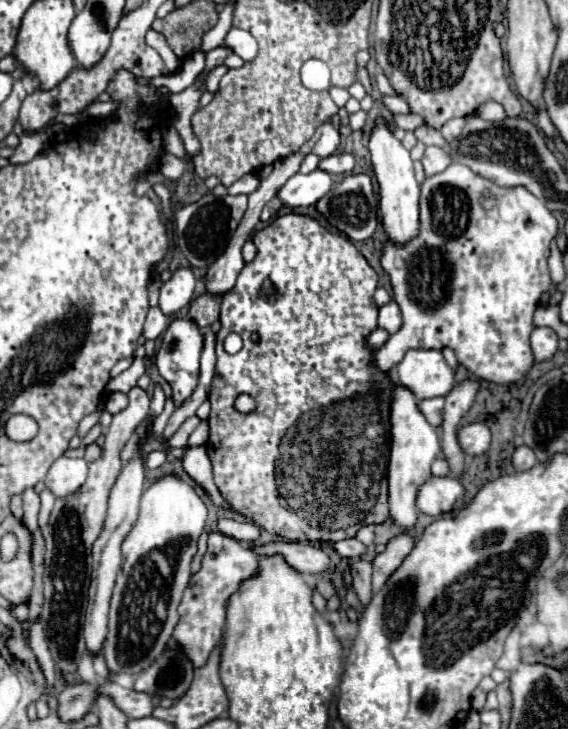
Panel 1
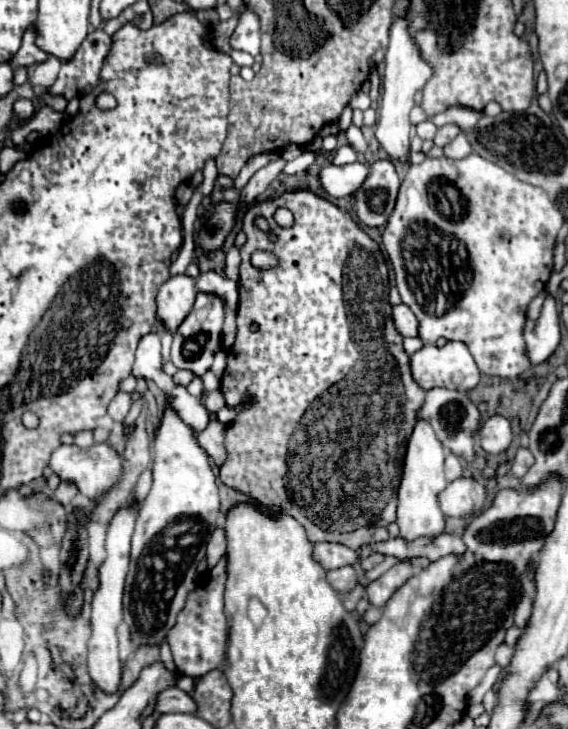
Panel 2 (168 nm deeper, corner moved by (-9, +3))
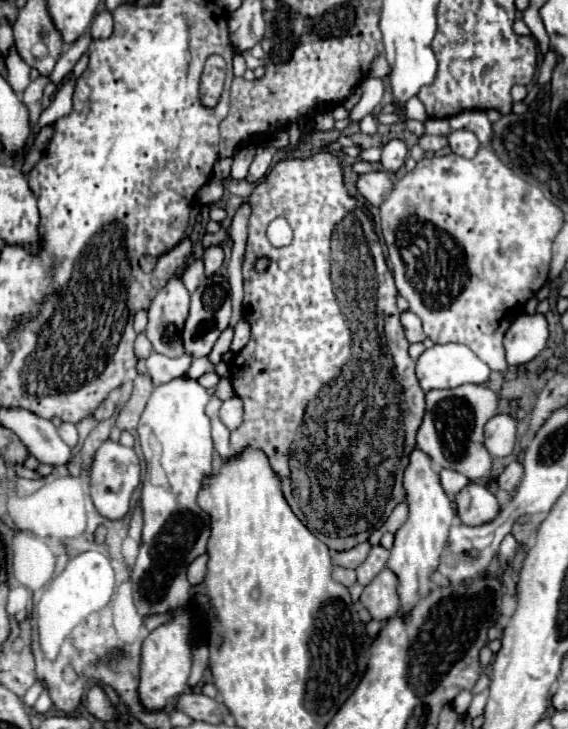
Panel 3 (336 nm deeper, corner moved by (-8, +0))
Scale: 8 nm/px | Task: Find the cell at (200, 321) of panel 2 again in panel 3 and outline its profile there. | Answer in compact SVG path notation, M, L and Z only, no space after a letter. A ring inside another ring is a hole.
M213 274L213 276L209 276L191 294L191 312L189 312L189 318L185 322L185 330L183 330L185 352L193 354L195 358L207 356L211 352L215 340L219 338L221 330L227 328L229 318L231 318L231 292L229 292L229 282L221 274Z

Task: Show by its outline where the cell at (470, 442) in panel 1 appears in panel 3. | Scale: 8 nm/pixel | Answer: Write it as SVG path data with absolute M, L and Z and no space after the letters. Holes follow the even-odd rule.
M497 414L485 424L485 448L495 458L505 458L513 452L517 426L509 414Z

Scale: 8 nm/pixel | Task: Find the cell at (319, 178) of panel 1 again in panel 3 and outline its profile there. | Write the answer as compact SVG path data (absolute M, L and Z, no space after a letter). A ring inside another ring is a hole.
M371 172L371 174L361 174L357 180L357 190L361 196L375 208L381 206L381 202L391 194L393 190L393 178L387 172Z

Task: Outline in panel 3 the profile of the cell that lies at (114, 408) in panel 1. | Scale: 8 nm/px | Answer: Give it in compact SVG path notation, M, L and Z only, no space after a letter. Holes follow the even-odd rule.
M103 400L99 404L99 408L93 412L93 418L95 420L105 420L105 418L109 418L113 414L113 410L115 410L115 404L111 400Z

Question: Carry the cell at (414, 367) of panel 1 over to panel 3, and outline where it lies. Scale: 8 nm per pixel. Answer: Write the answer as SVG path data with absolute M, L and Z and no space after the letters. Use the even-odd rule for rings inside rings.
M435 344L417 360L417 378L425 392L461 384L485 384L489 374L491 368L465 344Z

